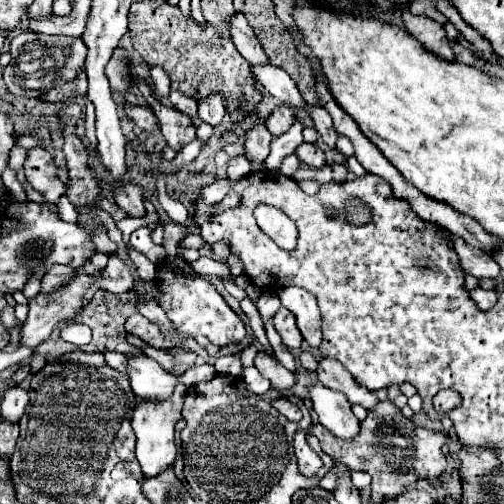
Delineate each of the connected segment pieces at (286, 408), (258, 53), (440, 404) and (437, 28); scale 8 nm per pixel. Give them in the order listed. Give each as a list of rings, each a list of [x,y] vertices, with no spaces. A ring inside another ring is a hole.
[[[284,397],[274,399],[274,407],[276,407],[286,419],[290,419],[290,421],[300,421],[300,419],[302,419],[300,409],[298,409],[294,403],[290,403],[288,399],[284,399]]]
[[[232,15],[228,21],[228,27],[230,27],[234,47],[248,63],[252,63],[252,65],[266,65],[268,63],[262,47],[258,45],[258,39],[256,39],[256,35],[244,15]]]
[[[451,389],[439,391],[433,399],[434,409],[439,413],[447,413],[460,405],[461,402],[460,395]]]
[[[402,9],[402,19],[404,19],[408,33],[414,35],[418,41],[422,41],[422,45],[428,51],[440,55],[446,61],[454,61],[454,51],[440,23],[436,23],[434,19],[428,19],[426,15],[412,15],[408,9]]]

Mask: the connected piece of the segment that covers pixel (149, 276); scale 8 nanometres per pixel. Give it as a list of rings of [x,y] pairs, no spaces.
[[[128,251],[128,257],[136,265],[138,275],[140,275],[142,281],[152,281],[154,279],[154,263],[146,255],[142,255],[140,251]]]

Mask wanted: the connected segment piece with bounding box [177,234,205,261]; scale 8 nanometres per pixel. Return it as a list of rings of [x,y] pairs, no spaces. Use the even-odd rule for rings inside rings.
[[[188,235],[181,241],[181,246],[178,248],[178,257],[184,261],[183,249],[185,248],[201,248],[205,244],[204,239],[201,235]]]

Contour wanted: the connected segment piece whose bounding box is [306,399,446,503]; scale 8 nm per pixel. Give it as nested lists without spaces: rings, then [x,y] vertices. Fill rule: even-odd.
[[[380,399],[378,407],[372,407],[364,421],[360,421],[360,433],[354,439],[338,439],[320,423],[312,423],[306,431],[320,441],[320,447],[334,461],[344,463],[350,471],[366,471],[372,477],[372,495],[368,503],[384,503],[386,499],[396,499],[406,491],[410,483],[418,479],[434,479],[446,469],[446,457],[442,445],[446,435],[442,431],[432,431],[424,427],[406,427],[406,417],[390,399]]]

